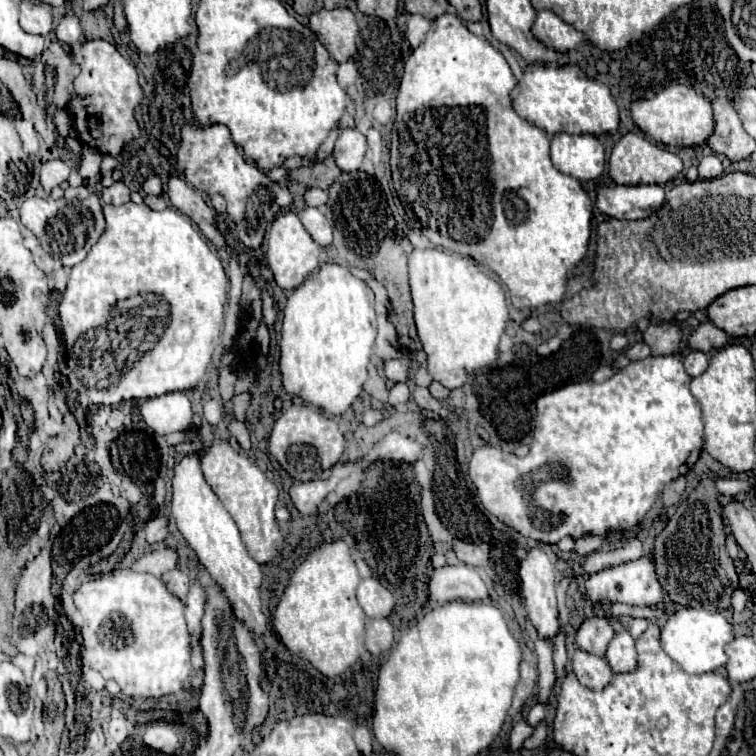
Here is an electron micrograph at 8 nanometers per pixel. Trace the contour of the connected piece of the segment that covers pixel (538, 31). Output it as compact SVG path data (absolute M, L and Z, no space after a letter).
M552 10L538 12L532 30L544 46L560 50L560 52L568 52L576 48L580 42L584 42L584 34L576 30L572 24L558 18Z

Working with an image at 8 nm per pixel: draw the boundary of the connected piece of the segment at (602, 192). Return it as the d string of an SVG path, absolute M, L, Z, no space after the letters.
M598 186L594 206L612 218L618 220L638 220L650 216L664 204L666 188L664 186Z

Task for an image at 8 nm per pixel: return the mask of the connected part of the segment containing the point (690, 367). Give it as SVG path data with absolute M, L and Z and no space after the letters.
M692 350L692 352L688 352L688 354L684 356L684 368L686 368L686 372L688 372L692 378L698 376L698 374L702 374L702 372L706 370L706 366L708 366L708 356L706 356L704 352Z

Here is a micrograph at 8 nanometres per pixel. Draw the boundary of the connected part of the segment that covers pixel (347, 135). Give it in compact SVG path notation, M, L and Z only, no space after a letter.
M344 128L334 146L334 158L340 170L354 172L360 168L366 154L366 138L356 128Z

